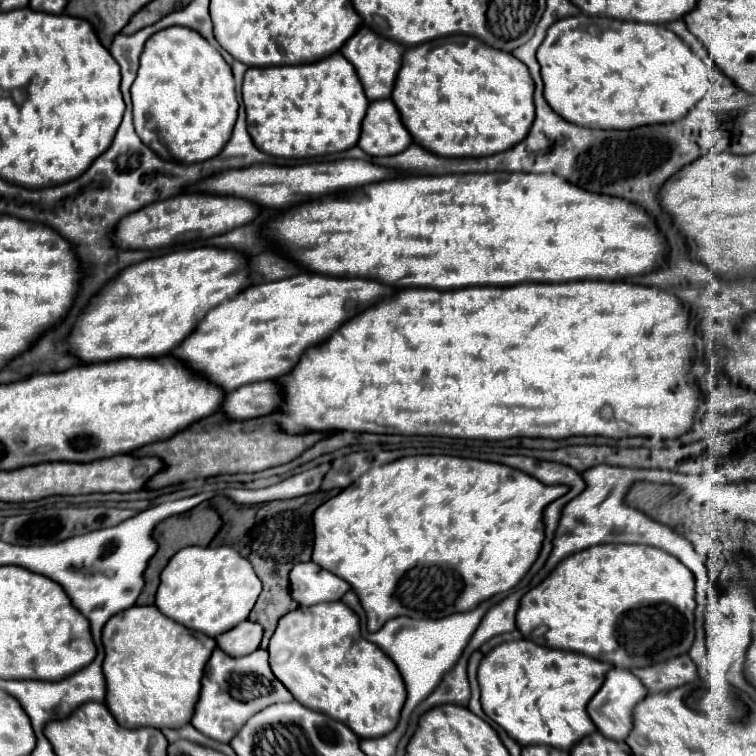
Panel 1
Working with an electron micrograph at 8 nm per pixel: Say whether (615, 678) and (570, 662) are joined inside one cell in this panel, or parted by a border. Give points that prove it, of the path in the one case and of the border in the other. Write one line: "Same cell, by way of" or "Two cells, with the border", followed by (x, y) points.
Two cells, with the border (606, 676), (606, 673), (609, 671)

